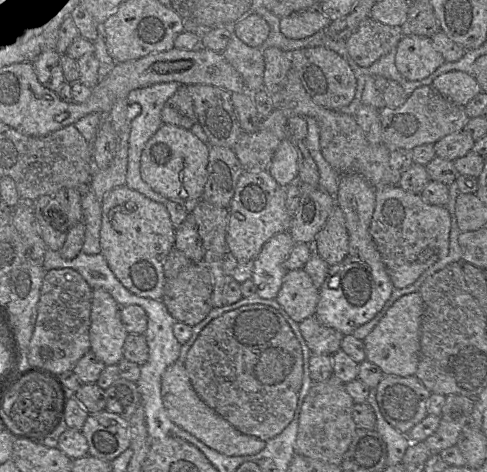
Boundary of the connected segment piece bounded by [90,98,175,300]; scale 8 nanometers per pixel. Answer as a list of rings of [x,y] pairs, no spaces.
[[[127,98],[125,100],[119,100],[117,103],[113,105],[109,113],[100,114],[100,115],[108,115],[108,120],[112,123],[113,130],[115,131],[115,134],[117,136],[117,151],[115,152],[115,156],[108,167],[106,167],[105,169],[96,169],[96,168],[93,169],[93,175],[90,180],[90,188],[95,194],[95,196],[101,201],[102,223],[100,230],[100,247],[101,247],[101,253],[107,260],[110,269],[112,270],[116,278],[122,283],[122,285],[131,293],[138,295],[140,297],[162,300],[163,290],[166,282],[166,276],[164,273],[164,263],[169,251],[174,246],[175,227],[171,222],[170,215],[167,211],[165,204],[153,201],[150,198],[146,197],[145,195],[141,194],[140,192],[129,188],[125,184],[126,174],[127,174],[127,163],[128,163],[128,141],[129,141],[130,128],[131,128],[131,120],[128,117],[128,111],[127,111],[129,104],[131,104],[131,102],[129,102]]]

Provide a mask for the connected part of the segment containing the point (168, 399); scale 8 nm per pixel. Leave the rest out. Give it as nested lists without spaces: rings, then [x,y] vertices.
[[[174,362],[164,372],[161,398],[169,419],[209,448],[227,456],[250,456],[259,453],[266,441],[237,431],[230,423],[209,408],[195,392],[184,362]]]

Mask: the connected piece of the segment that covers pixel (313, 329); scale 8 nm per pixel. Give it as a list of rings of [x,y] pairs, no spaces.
[[[315,316],[298,323],[301,335],[312,354],[333,355],[341,350],[343,335],[322,324]]]

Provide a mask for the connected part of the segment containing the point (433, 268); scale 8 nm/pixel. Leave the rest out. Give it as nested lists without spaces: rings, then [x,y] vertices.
[[[449,211],[451,216],[451,230],[449,237],[449,250],[448,253],[426,269],[419,278],[411,285],[404,288],[394,288],[390,298],[381,309],[381,314],[386,314],[388,309],[401,297],[409,295],[414,292],[418,292],[422,284],[437,271],[442,270],[447,265],[460,262],[462,259],[462,250],[459,244],[459,235],[462,232],[458,226],[455,211]]]

